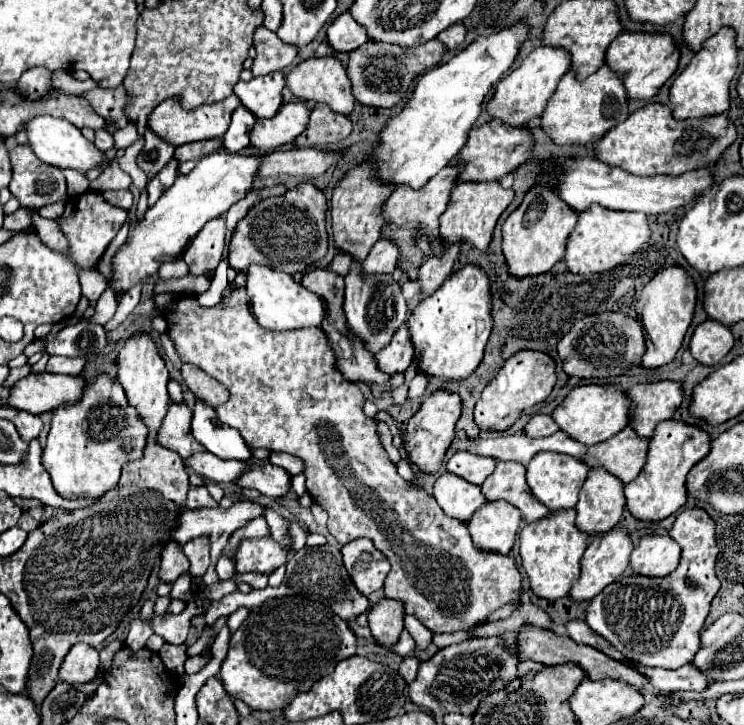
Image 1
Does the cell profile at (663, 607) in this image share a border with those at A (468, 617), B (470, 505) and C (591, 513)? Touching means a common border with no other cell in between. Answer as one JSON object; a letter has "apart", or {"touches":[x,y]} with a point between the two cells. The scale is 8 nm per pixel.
{"A":"apart","B":"apart","C":"apart"}

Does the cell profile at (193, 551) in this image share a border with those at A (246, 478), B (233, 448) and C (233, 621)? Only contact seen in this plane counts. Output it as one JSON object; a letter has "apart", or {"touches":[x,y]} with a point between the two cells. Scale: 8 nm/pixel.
{"A":"apart","B":"apart","C":"apart"}

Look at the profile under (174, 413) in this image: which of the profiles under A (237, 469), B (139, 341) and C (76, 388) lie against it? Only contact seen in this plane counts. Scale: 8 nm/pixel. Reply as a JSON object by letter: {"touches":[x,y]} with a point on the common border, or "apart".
{"A":{"touches":[194,453]},"B":{"touches":[162,418]},"C":"apart"}

